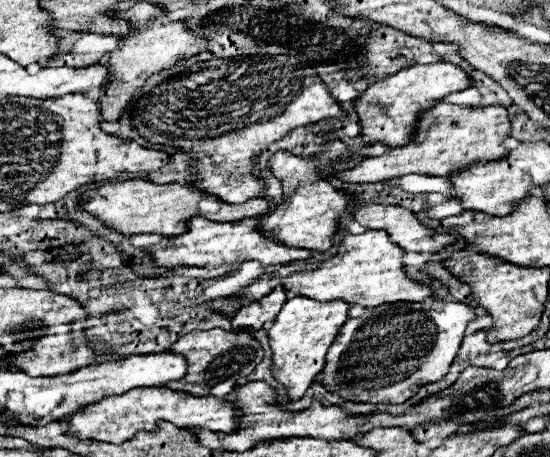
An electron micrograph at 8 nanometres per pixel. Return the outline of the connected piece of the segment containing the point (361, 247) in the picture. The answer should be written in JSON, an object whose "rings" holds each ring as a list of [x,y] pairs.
{"rings":[[[365,230],[363,234],[357,234],[357,236],[353,234],[345,236],[335,256],[331,256],[325,262],[319,262],[315,270],[301,272],[301,262],[293,262],[293,264],[279,268],[277,272],[263,274],[259,280],[237,290],[233,296],[255,302],[267,296],[277,286],[281,286],[287,292],[307,296],[319,302],[343,300],[347,304],[359,304],[363,308],[375,308],[375,306],[393,304],[393,302],[423,302],[423,300],[433,298],[431,286],[421,286],[405,276],[401,254],[403,250],[399,250],[397,244],[391,244],[385,232]]]}

